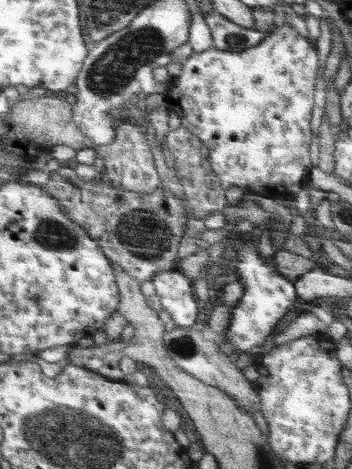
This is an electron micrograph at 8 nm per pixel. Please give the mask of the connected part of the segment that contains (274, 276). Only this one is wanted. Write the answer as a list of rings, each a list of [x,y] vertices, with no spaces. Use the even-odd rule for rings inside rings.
[[[240,239],[234,245],[234,249],[236,249],[236,267],[240,272],[244,293],[231,311],[231,322],[227,327],[228,335],[226,336],[235,349],[248,352],[248,349],[254,349],[256,345],[262,347],[264,339],[270,333],[274,333],[272,329],[278,325],[278,321],[282,317],[285,319],[288,317],[286,311],[296,303],[296,293],[294,293],[294,285],[287,278],[278,271],[272,273],[270,269],[266,269],[266,265],[260,261],[258,251],[252,241]]]

